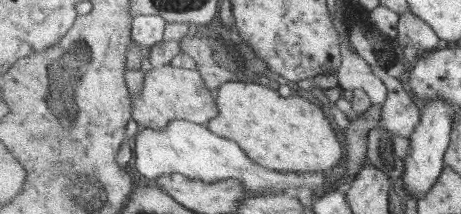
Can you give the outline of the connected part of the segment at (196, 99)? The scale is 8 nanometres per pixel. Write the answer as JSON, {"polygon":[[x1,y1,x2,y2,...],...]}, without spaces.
{"polygon":[[172,64,148,70,142,90,131,96,131,99,133,118,141,128,160,130,166,128,174,120,186,120,206,125,220,114,216,96,212,96,212,92,208,90,202,74,196,69,184,69]]}

